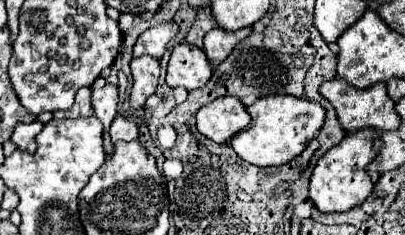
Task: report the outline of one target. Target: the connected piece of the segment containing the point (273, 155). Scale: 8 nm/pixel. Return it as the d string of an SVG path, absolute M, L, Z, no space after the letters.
M280 94L258 98L252 106L248 106L248 112L252 116L250 126L238 132L230 140L230 146L242 160L254 166L282 166L290 162L292 158L302 154L310 140L316 138L326 120L326 110L320 104Z

